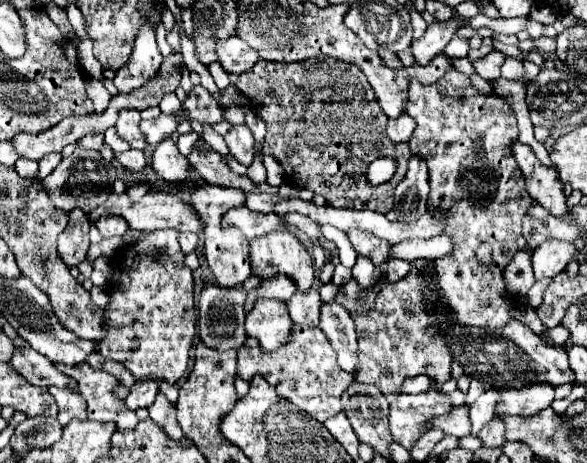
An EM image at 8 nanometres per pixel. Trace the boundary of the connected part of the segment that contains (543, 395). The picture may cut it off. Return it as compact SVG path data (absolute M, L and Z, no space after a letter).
M532 384L526 388L501 389L502 400L496 404L496 414L514 414L514 416L530 416L538 410L544 410L555 400L552 386Z

